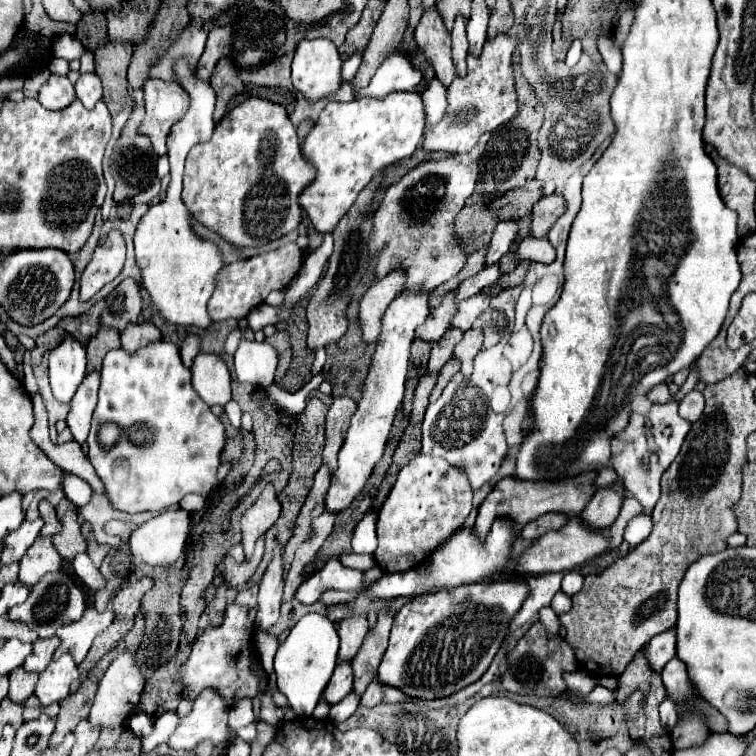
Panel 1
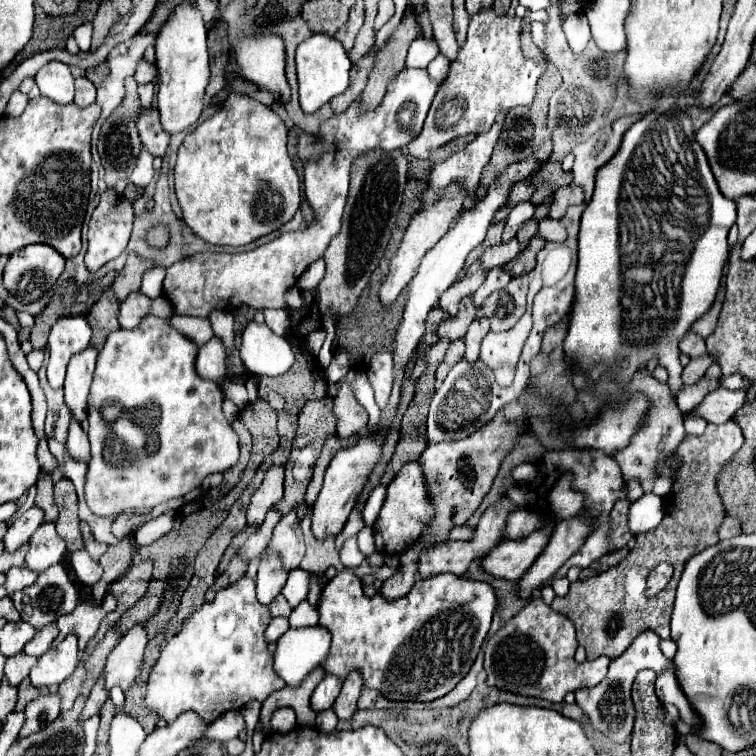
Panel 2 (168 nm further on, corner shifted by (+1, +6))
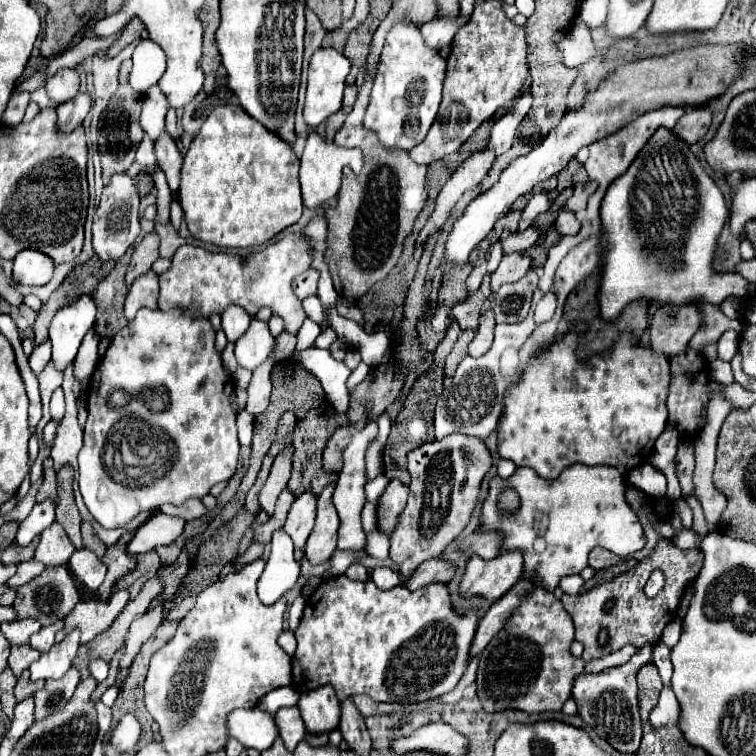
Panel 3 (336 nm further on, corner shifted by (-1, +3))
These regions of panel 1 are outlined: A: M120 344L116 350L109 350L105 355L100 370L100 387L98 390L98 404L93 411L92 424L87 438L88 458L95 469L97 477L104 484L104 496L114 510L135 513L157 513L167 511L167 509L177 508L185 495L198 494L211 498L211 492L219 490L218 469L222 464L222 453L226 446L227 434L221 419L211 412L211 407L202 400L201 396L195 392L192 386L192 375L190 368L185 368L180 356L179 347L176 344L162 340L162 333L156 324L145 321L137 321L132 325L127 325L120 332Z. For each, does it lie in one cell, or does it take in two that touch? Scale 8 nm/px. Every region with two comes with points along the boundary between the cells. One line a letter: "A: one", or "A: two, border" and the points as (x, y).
A: two, border (161, 339), (152, 341), (132, 353), (119, 347)

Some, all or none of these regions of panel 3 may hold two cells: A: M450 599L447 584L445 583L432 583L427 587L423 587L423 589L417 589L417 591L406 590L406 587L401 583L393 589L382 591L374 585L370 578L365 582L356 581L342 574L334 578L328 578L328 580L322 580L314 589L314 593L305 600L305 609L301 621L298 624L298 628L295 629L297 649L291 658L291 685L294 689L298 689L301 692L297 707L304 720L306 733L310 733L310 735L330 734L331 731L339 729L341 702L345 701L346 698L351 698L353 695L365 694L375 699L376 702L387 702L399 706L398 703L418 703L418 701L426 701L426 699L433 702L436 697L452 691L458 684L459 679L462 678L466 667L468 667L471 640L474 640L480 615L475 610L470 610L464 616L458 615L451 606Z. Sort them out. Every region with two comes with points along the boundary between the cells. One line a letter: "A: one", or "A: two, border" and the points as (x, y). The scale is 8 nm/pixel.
A: two, border (301, 693), (323, 684), (328, 684), (341, 701)

